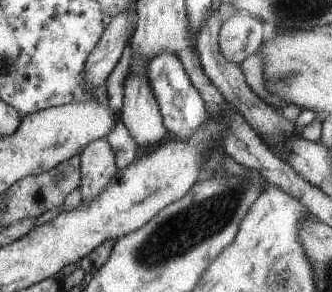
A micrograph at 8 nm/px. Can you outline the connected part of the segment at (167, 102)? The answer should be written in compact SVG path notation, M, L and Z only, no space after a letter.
M161 51L147 65L147 77L153 89L153 95L157 99L159 112L163 117L163 126L169 135L177 137L177 139L189 139L189 135L201 127L207 121L207 109L199 91L193 87L191 79L187 76L187 71L183 67L183 63L179 61L179 57L175 53L169 51Z

